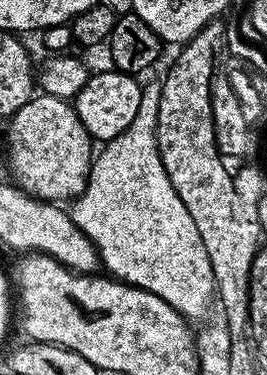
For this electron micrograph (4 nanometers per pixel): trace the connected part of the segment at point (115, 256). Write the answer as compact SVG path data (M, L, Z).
M146 83L141 90L139 98L139 111L135 113L135 119L132 120L131 126L127 126L127 130L123 130L123 134L119 134L116 138L108 141L104 145L105 148L96 153L93 168L89 172L89 185L81 191L81 195L72 201L71 217L75 222L75 226L79 226L79 230L83 230L83 234L97 247L97 254L100 263L103 265L104 271L108 273L114 280L119 280L123 284L130 284L136 288L147 290L151 294L155 294L167 302L176 310L179 315L184 316L186 321L201 320L209 312L209 296L215 287L213 271L211 270L211 258L207 258L207 246L203 246L203 238L199 238L199 230L195 227L195 221L191 219L191 214L187 214L187 206L183 206L183 198L179 198L179 194L175 194L175 186L171 186L171 176L168 168L163 166L163 158L161 151L157 145L157 119L159 118L159 98L161 97L161 85Z

